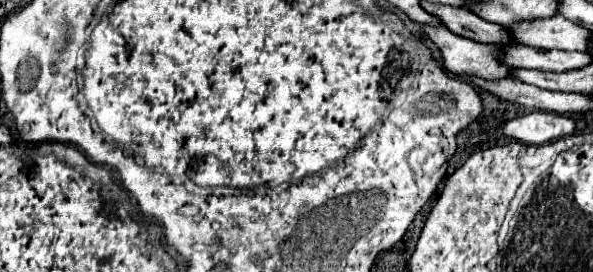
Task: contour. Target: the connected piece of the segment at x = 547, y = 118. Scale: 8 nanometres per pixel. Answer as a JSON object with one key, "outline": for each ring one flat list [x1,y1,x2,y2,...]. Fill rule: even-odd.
{"outline":[[532,111,528,115,506,121,500,135,514,137,522,143,538,145,564,135,572,135,574,131,576,131,576,123,572,117,550,113,550,111]]}

